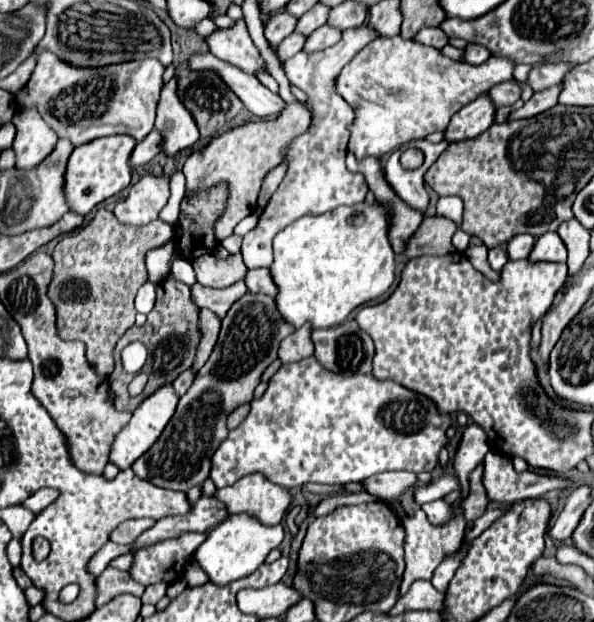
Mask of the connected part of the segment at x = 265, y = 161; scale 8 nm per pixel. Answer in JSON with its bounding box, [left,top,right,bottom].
[183,102,311,241]

